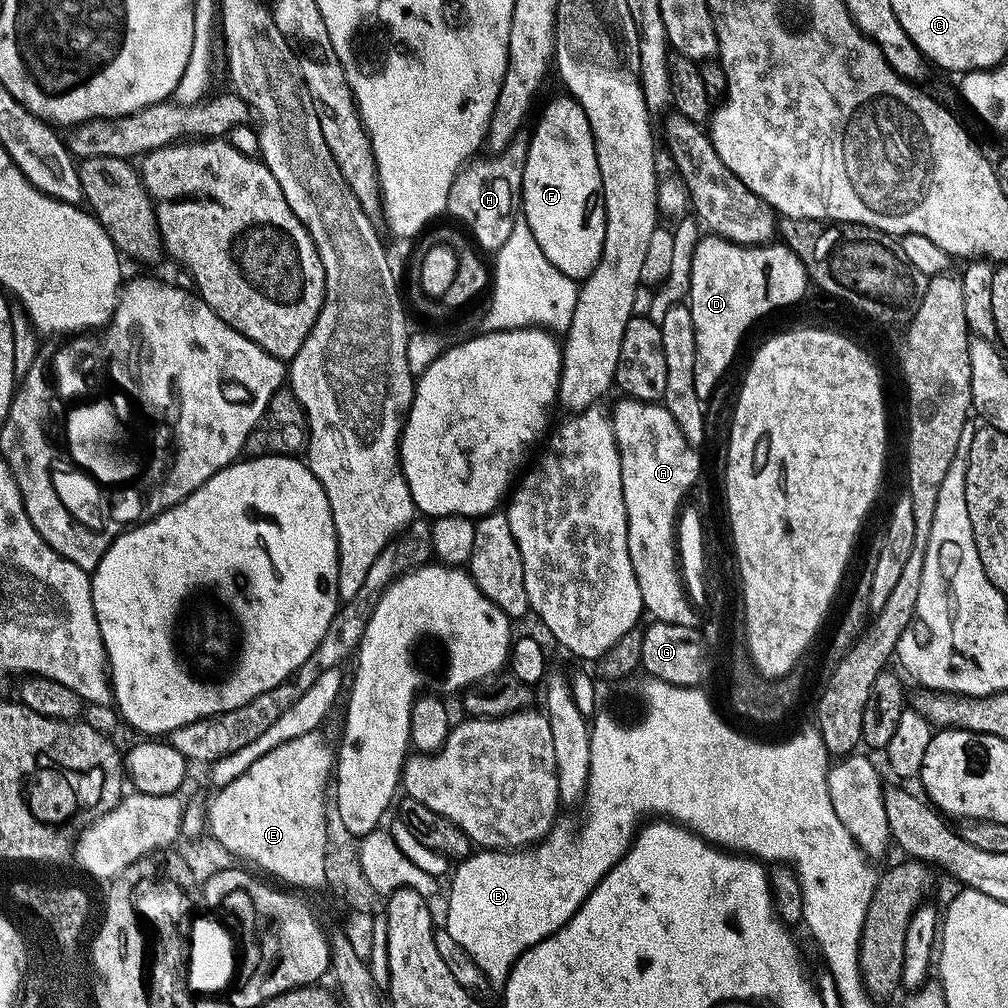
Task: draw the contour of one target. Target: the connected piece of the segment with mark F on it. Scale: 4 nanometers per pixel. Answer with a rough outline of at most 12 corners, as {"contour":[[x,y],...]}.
{"contour":[[561,94],[528,140],[522,218],[583,282],[606,234],[598,158]]}

